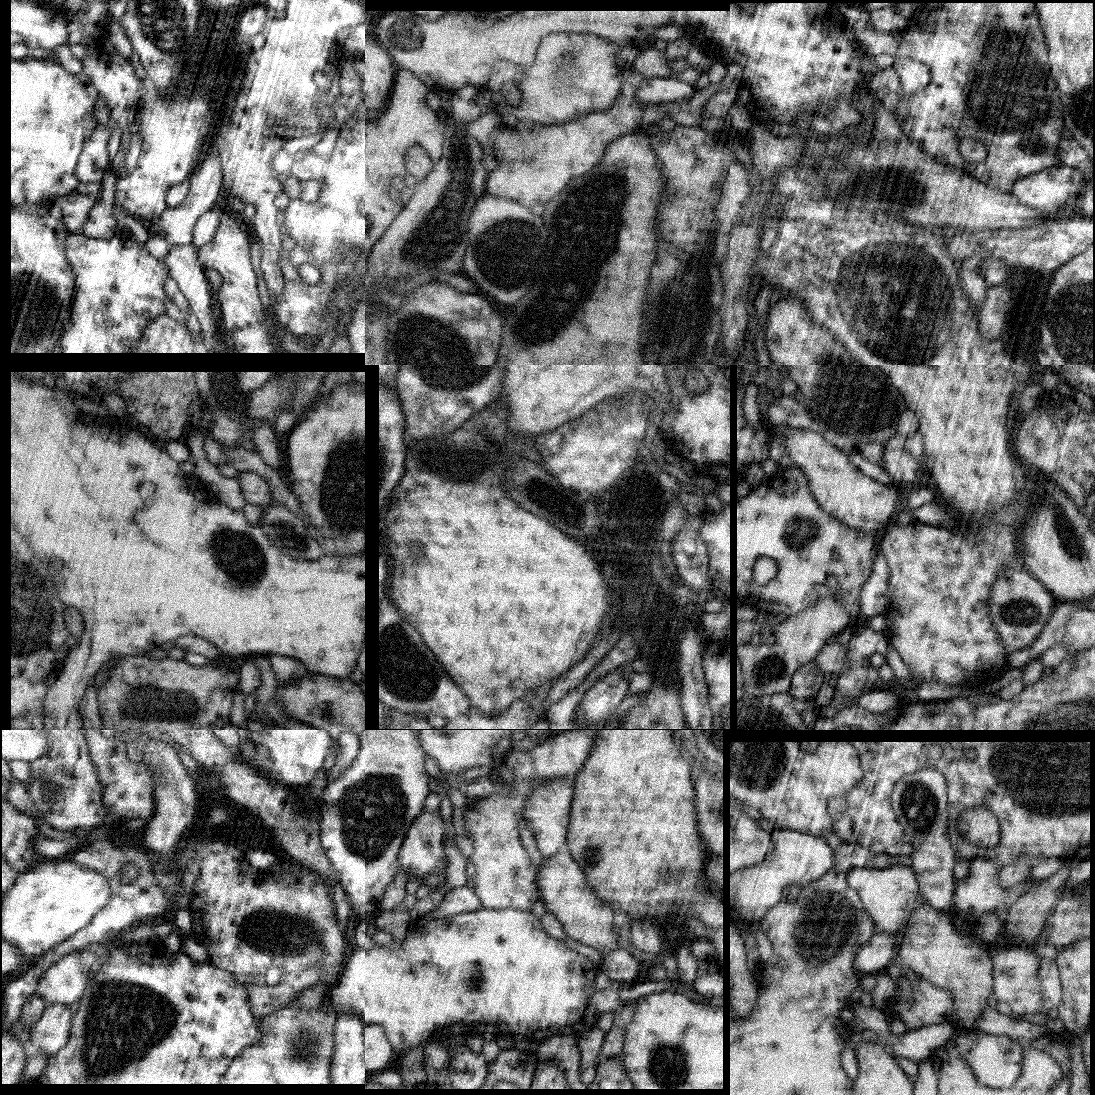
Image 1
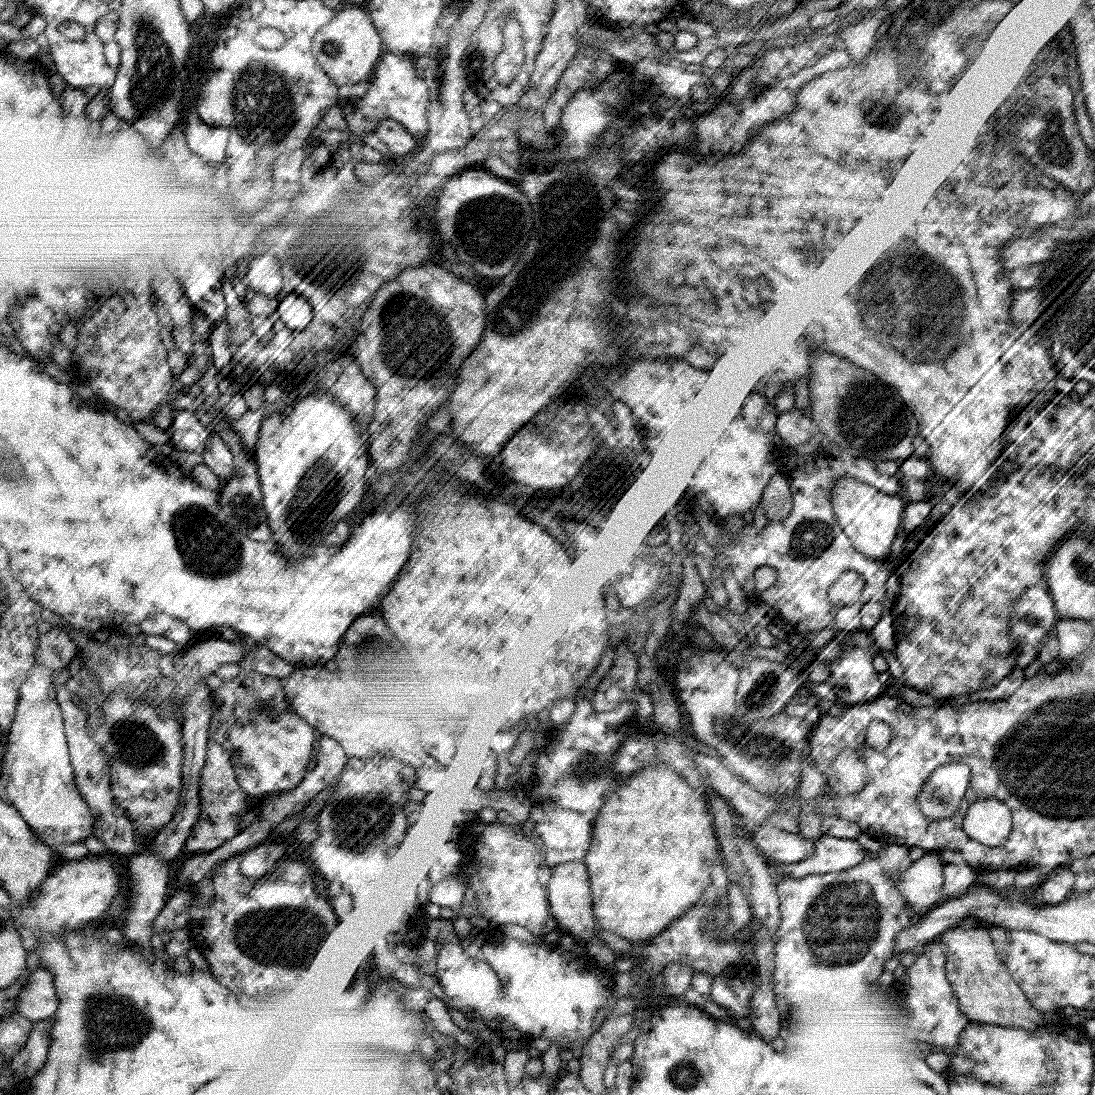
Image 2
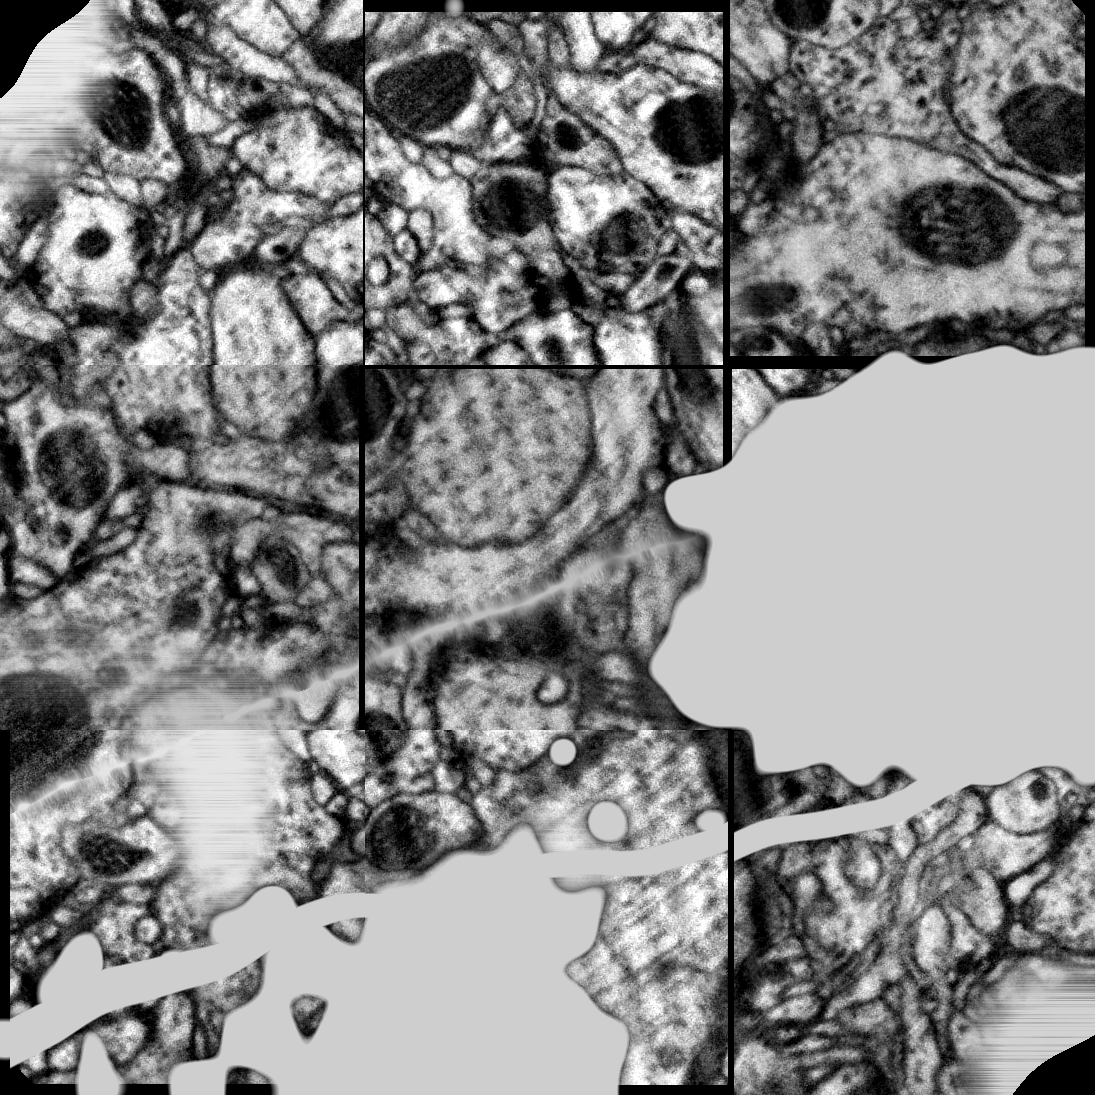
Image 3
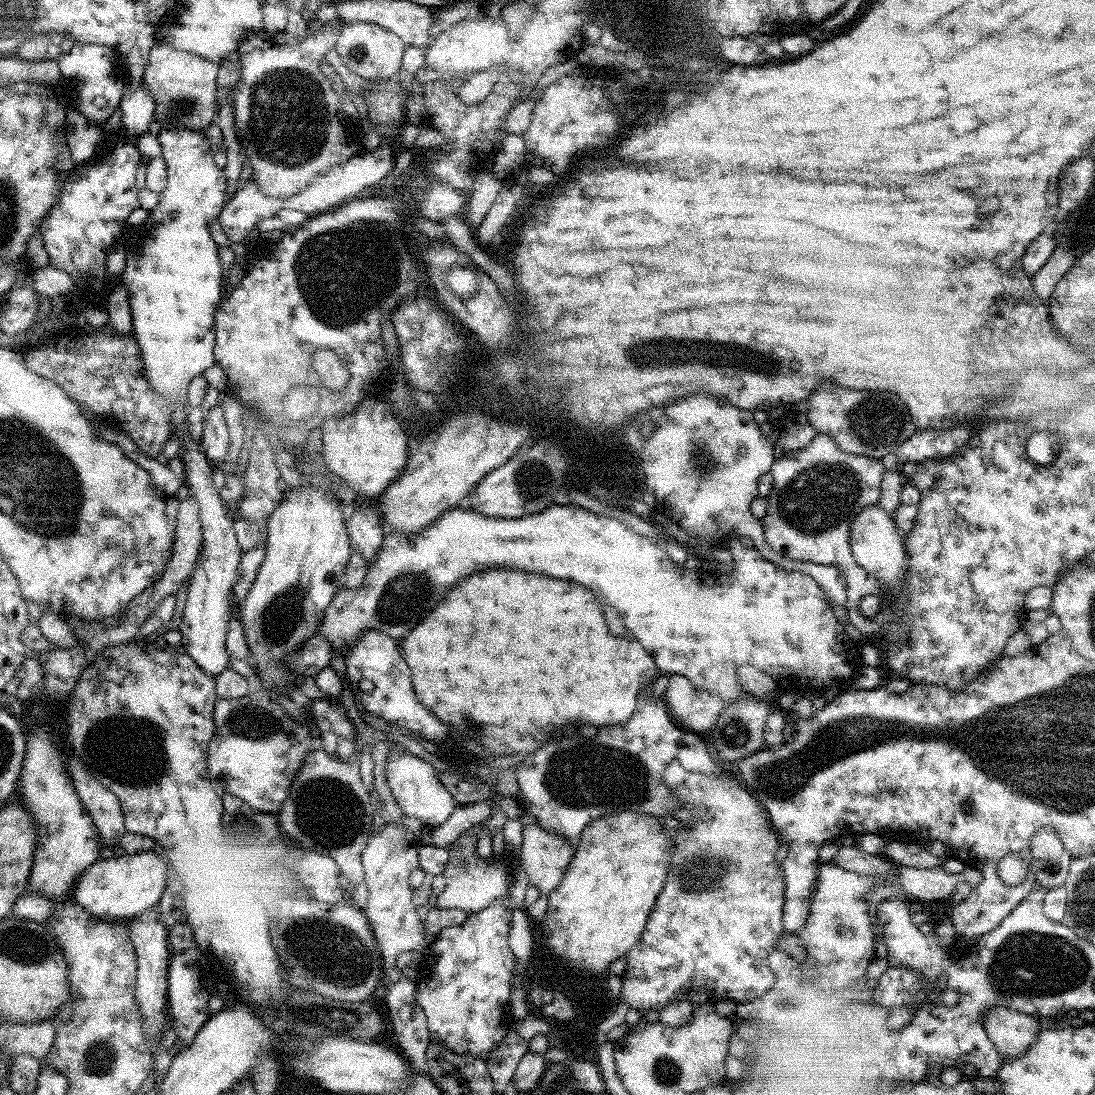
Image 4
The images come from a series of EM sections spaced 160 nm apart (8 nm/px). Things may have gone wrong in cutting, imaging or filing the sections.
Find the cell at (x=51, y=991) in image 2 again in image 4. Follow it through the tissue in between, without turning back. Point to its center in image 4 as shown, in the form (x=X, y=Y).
(x=39, y=1038)

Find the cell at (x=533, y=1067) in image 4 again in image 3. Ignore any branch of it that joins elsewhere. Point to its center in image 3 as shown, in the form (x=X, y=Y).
(x=202, y=118)

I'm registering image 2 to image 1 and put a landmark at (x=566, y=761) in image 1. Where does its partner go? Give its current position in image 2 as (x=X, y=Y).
(x=585, y=776)

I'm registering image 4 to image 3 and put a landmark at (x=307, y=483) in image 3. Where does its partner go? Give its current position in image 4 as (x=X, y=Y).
(x=670, y=744)

